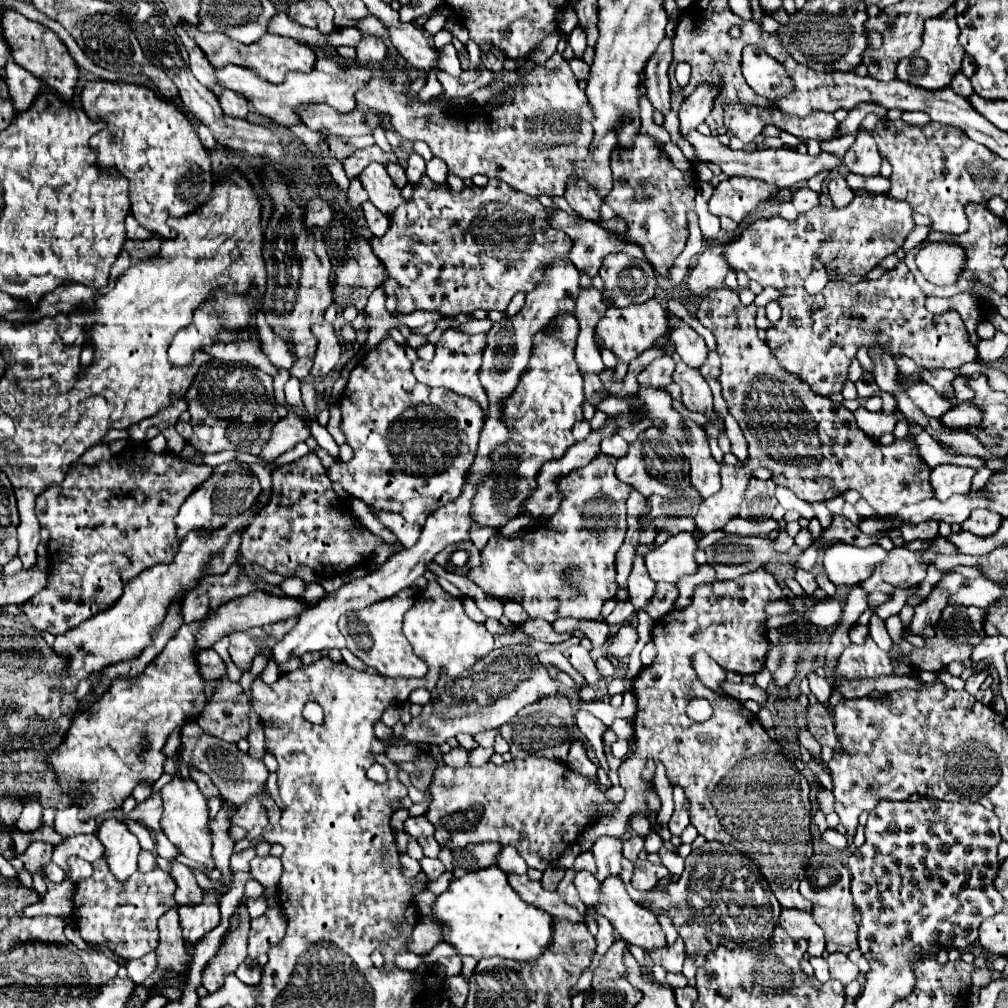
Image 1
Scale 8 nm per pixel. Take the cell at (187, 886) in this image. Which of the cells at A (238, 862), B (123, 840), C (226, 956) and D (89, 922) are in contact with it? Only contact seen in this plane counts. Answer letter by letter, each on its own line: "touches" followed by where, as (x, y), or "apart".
A: apart
B: apart
C: apart
D: touches (175, 888)

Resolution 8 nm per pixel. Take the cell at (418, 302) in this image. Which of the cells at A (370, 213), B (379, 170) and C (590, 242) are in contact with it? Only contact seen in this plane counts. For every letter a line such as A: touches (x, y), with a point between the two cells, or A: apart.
A: touches (386, 230)
B: touches (397, 209)
C: touches (566, 235)

